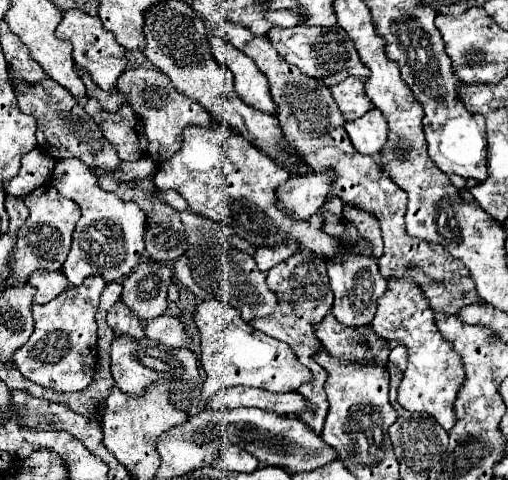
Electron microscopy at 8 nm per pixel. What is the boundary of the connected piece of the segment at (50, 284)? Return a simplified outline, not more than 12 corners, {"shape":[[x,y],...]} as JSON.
{"shape":[[35,271],[35,303],[49,303],[69,287],[61,271]]}

